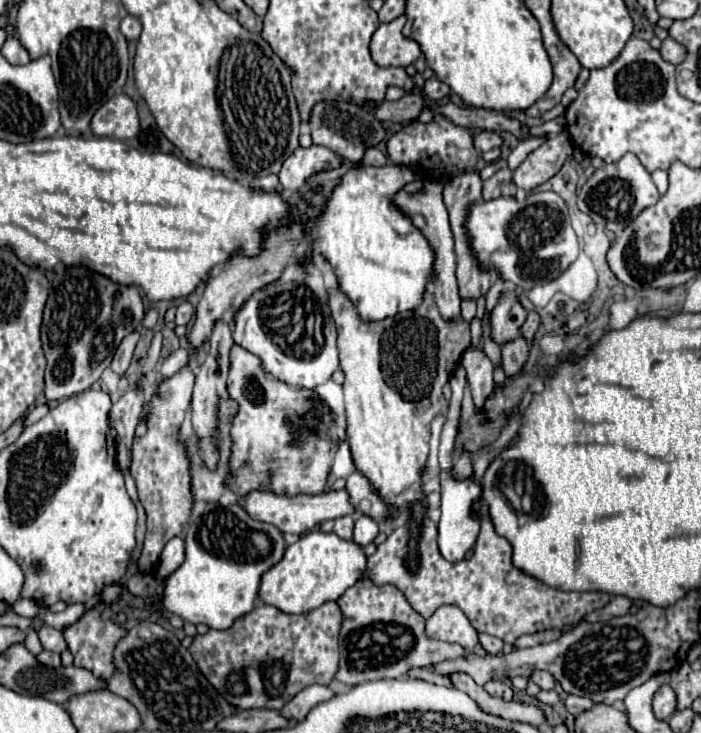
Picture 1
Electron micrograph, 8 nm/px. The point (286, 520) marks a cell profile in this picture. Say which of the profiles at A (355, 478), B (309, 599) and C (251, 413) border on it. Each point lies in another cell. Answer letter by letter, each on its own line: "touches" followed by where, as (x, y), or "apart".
A: touches (348, 496)
B: touches (308, 531)
C: touches (281, 495)

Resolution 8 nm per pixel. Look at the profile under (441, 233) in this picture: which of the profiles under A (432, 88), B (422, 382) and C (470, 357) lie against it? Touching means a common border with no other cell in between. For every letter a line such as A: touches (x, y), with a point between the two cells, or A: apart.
A: apart
B: touches (437, 306)
C: apart

